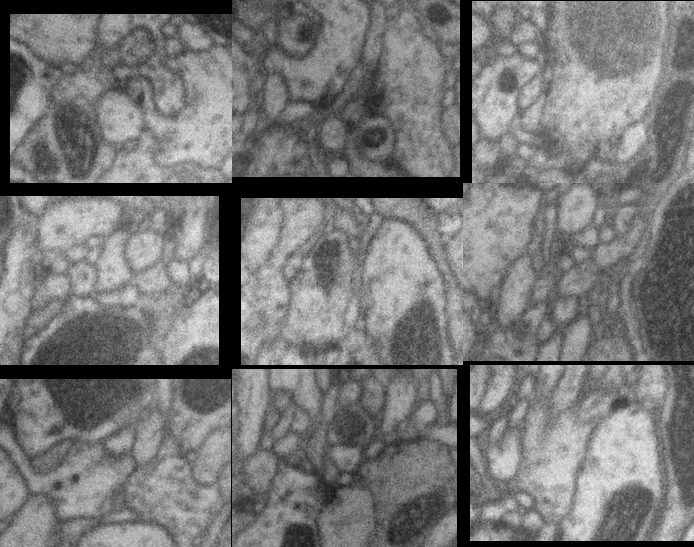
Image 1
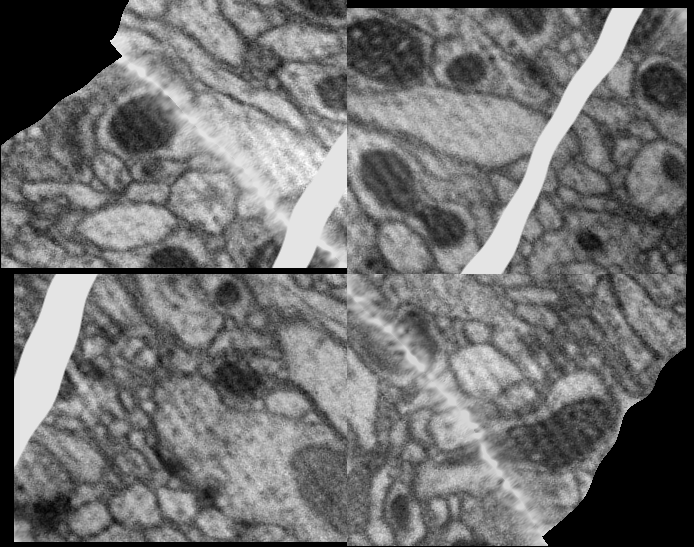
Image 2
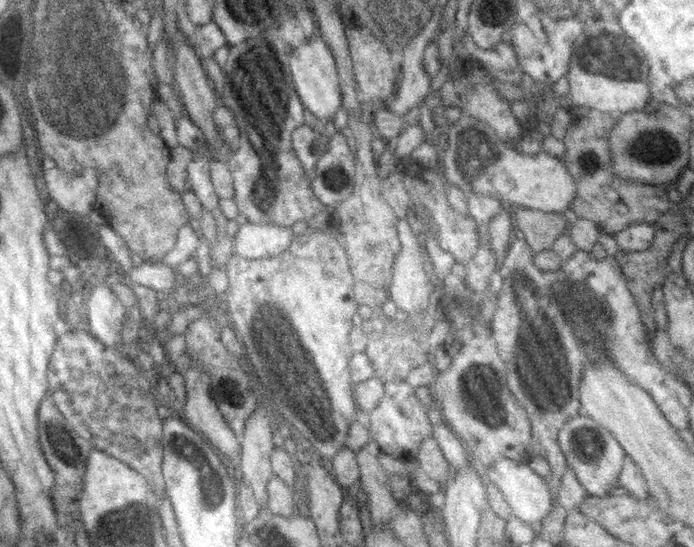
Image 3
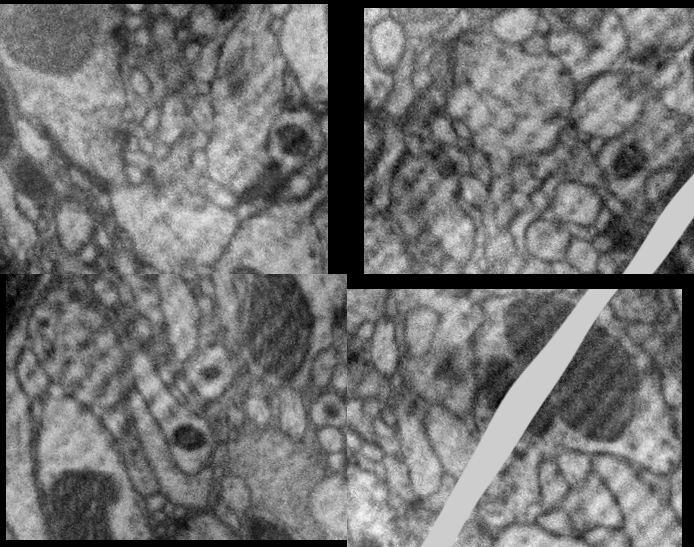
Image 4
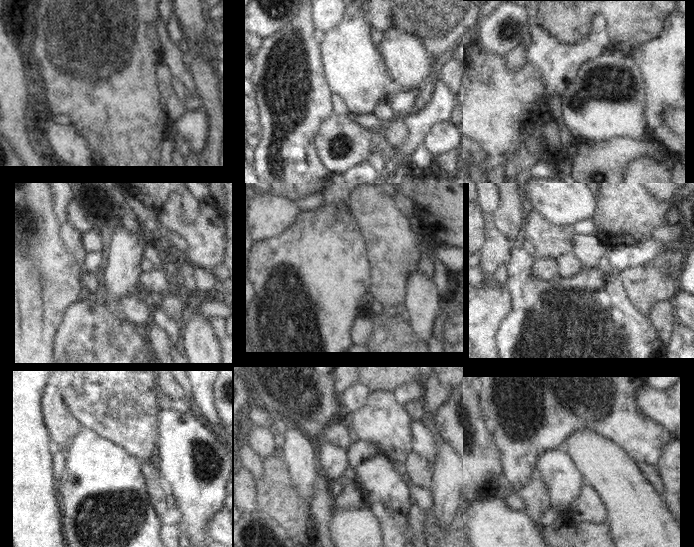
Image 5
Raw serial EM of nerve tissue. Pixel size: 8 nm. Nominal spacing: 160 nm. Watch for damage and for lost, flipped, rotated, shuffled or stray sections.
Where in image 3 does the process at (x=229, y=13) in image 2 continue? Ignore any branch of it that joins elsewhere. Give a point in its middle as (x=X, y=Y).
(x=293, y=540)

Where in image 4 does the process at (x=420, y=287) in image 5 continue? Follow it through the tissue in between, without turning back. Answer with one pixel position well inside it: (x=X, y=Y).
(x=383, y=353)

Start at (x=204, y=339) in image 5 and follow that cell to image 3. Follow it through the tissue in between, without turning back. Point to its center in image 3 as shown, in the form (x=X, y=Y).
(x=200, y=409)

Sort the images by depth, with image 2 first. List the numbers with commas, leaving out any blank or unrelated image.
2, 3, 5, 4, 1

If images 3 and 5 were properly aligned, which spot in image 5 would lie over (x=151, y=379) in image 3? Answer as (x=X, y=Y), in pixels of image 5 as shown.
(x=157, y=358)

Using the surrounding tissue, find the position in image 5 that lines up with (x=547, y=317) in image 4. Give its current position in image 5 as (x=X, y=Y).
(x=576, y=303)

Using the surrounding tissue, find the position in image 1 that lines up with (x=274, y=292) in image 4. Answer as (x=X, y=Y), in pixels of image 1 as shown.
(x=426, y=320)

